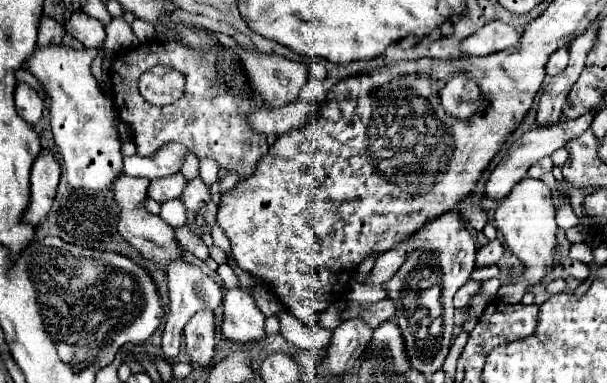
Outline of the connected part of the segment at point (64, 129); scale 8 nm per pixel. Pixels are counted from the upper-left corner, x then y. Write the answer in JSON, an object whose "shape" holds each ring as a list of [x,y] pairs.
{"shape":[[[48,44],[36,48],[24,62],[24,68],[40,82],[44,94],[50,98],[50,126],[64,160],[66,178],[74,188],[88,190],[110,188],[124,170],[122,142],[114,126],[118,114],[90,70],[96,54],[96,48],[74,50],[64,44]]]}

